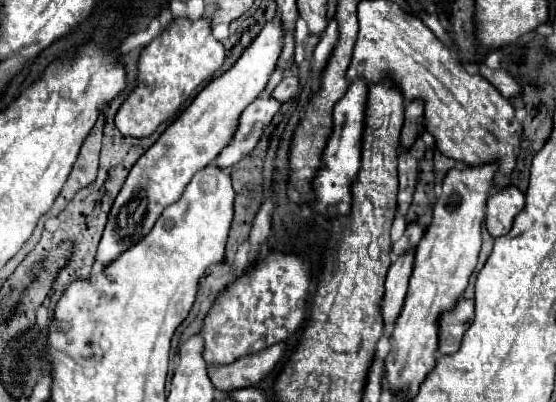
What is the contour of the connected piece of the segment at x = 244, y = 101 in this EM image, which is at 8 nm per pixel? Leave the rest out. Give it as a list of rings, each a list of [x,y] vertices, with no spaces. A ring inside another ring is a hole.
[[[273,19],[263,27],[257,39],[243,51],[237,63],[227,73],[213,79],[203,91],[199,91],[191,105],[165,129],[157,143],[149,147],[147,153],[133,165],[123,189],[119,191],[109,211],[109,219],[97,247],[95,261],[101,267],[111,263],[111,259],[117,259],[123,251],[131,249],[141,239],[145,239],[145,235],[149,235],[149,231],[153,229],[155,221],[161,217],[163,209],[171,203],[177,203],[193,175],[199,169],[207,167],[219,155],[219,151],[231,141],[239,115],[265,89],[269,75],[273,73],[275,63],[279,59],[281,43],[283,27],[277,19]]]

